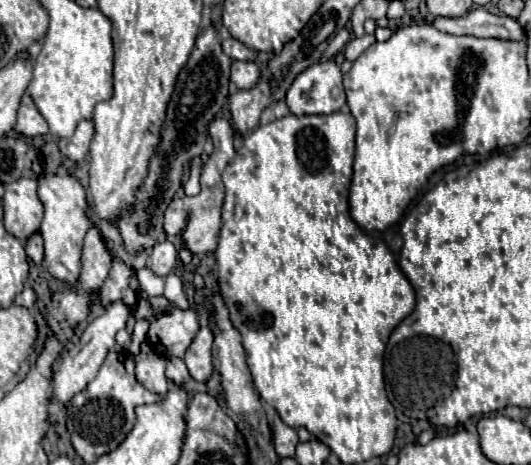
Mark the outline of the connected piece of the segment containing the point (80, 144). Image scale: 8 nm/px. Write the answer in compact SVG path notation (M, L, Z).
M81 121L71 137L59 139L59 149L67 159L79 163L87 157L91 139L93 139L93 121Z

